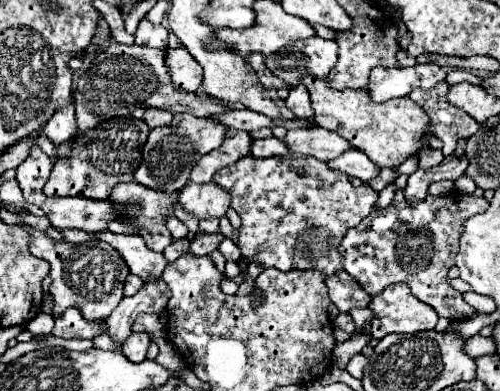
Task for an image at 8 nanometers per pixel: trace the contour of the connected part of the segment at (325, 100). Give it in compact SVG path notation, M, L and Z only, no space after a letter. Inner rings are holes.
M303 77L301 83L307 87L311 95L315 123L323 129L341 135L355 149L363 151L379 169L383 167L397 169L405 159L419 155L423 147L423 137L429 135L431 119L409 97L391 99L385 103L373 103L371 97L367 97L367 91L363 89L335 91L327 85L325 79L315 79L315 77Z

